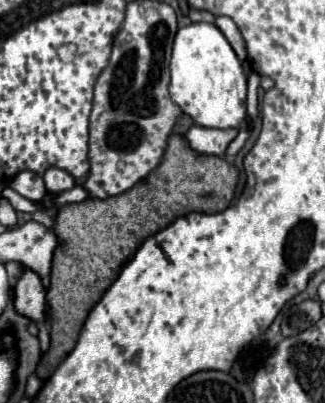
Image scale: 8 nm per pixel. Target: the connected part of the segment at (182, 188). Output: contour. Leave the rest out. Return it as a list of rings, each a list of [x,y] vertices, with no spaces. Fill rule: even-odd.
[[[173,134],[169,138],[163,162],[131,190],[107,200],[87,198],[77,204],[61,206],[55,224],[59,246],[55,248],[51,288],[47,292],[47,304],[51,306],[51,348],[43,354],[37,366],[37,376],[47,380],[73,350],[79,330],[83,328],[91,308],[101,300],[105,290],[121,274],[123,266],[149,236],[167,228],[171,222],[189,212],[223,212],[233,200],[237,180],[239,170],[233,164],[219,156],[197,154],[185,136]]]

